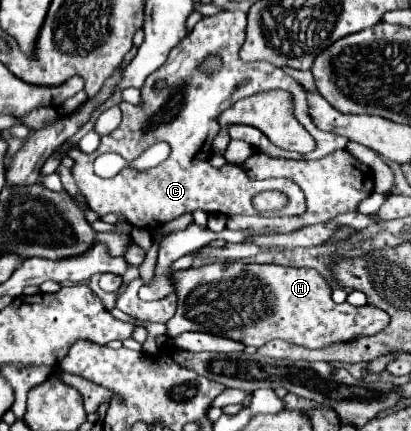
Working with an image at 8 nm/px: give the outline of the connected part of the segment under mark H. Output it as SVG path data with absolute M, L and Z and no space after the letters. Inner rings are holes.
M214 262L200 268L188 268L176 272L178 284L178 310L174 316L174 326L168 328L166 338L176 338L182 332L208 332L228 336L232 340L254 344L256 348L264 346L274 338L304 346L304 348L324 348L334 342L352 342L360 336L370 336L388 326L388 314L376 306L350 306L334 304L330 286L326 280L312 268L288 268L278 264L240 264L240 262Z

